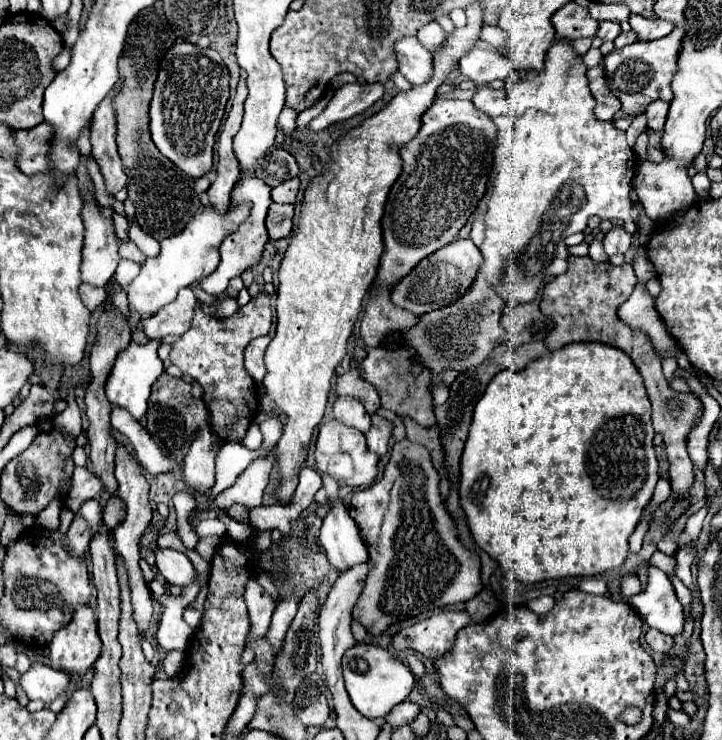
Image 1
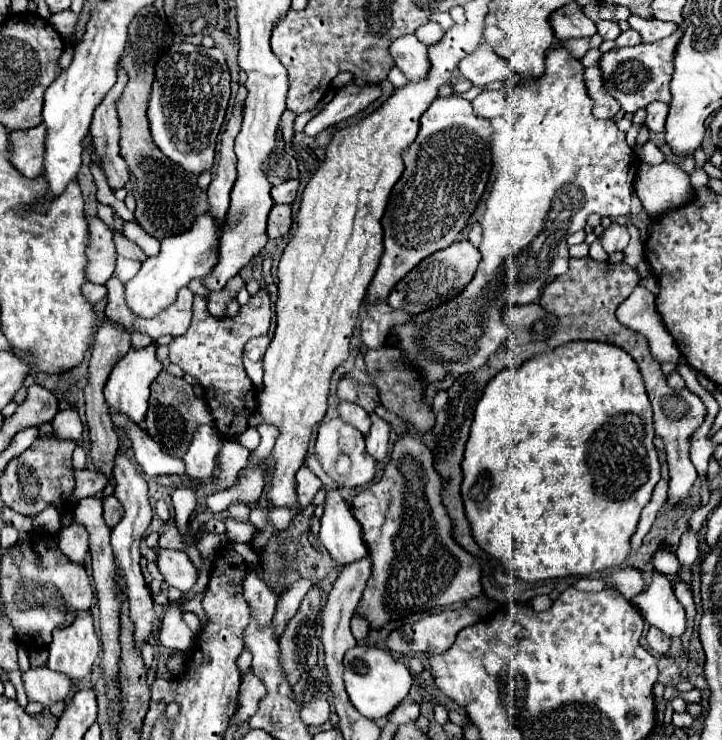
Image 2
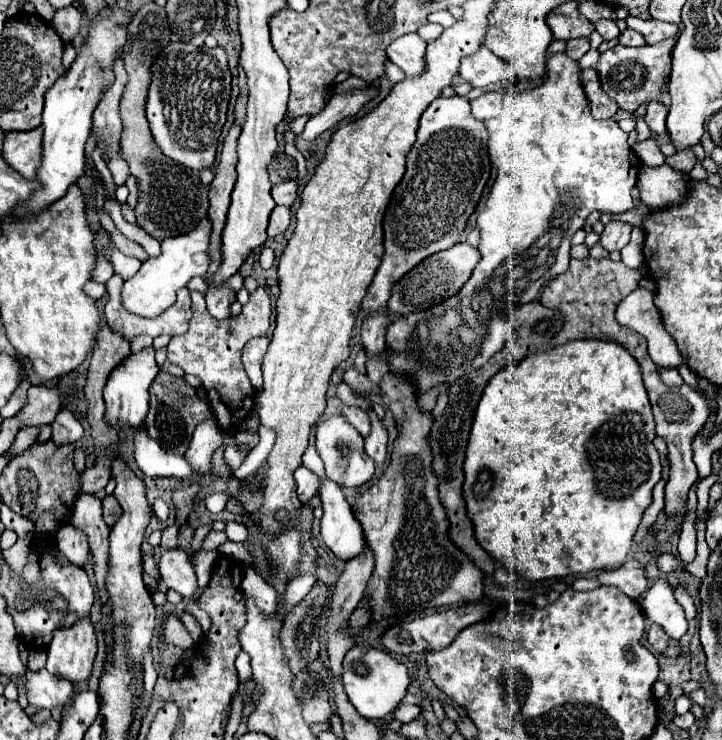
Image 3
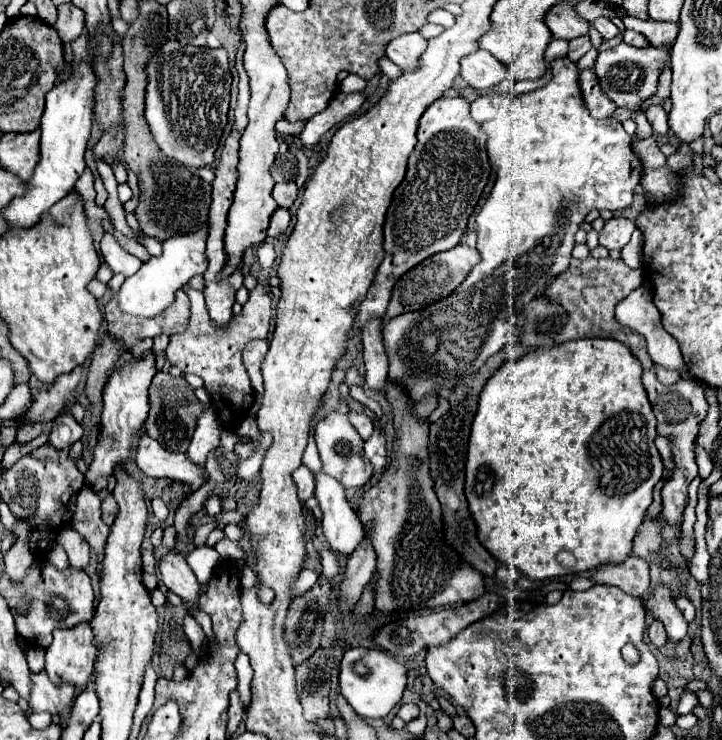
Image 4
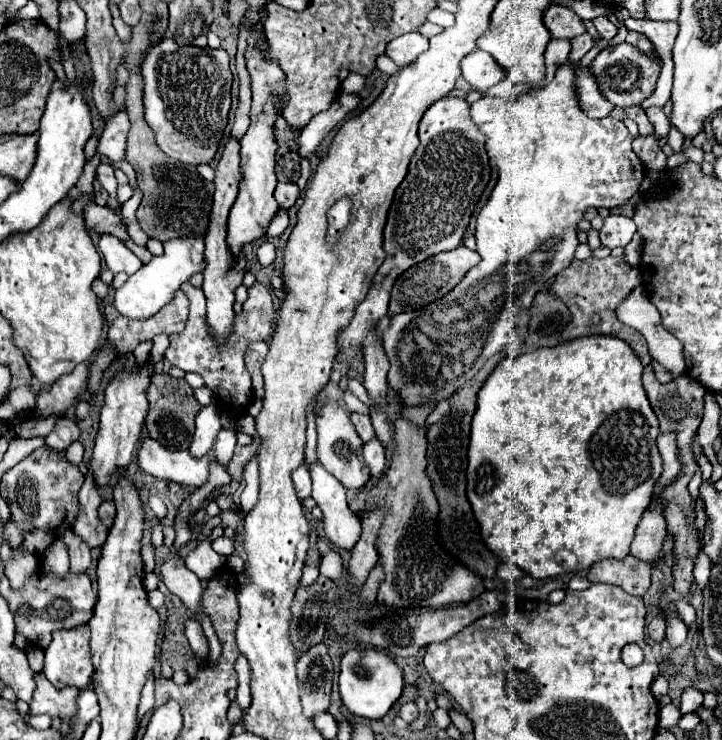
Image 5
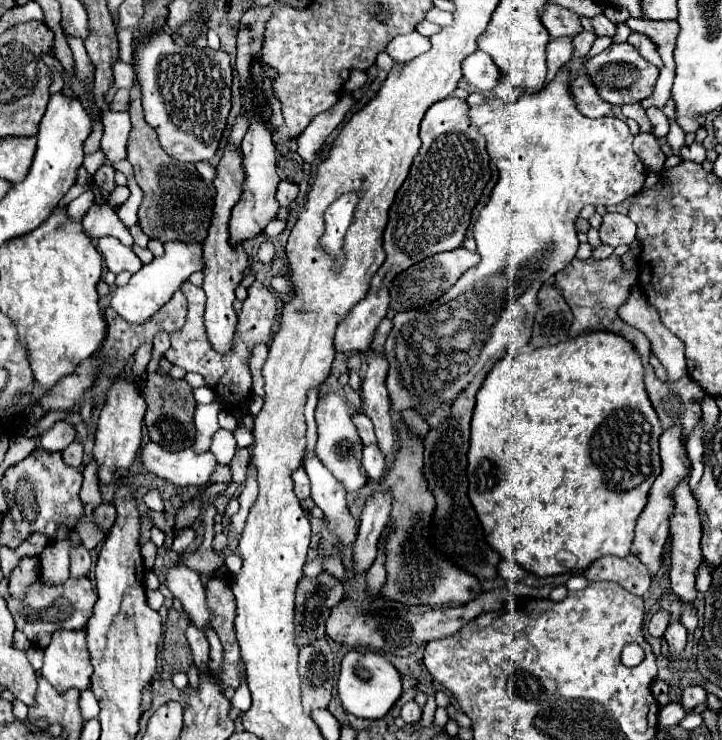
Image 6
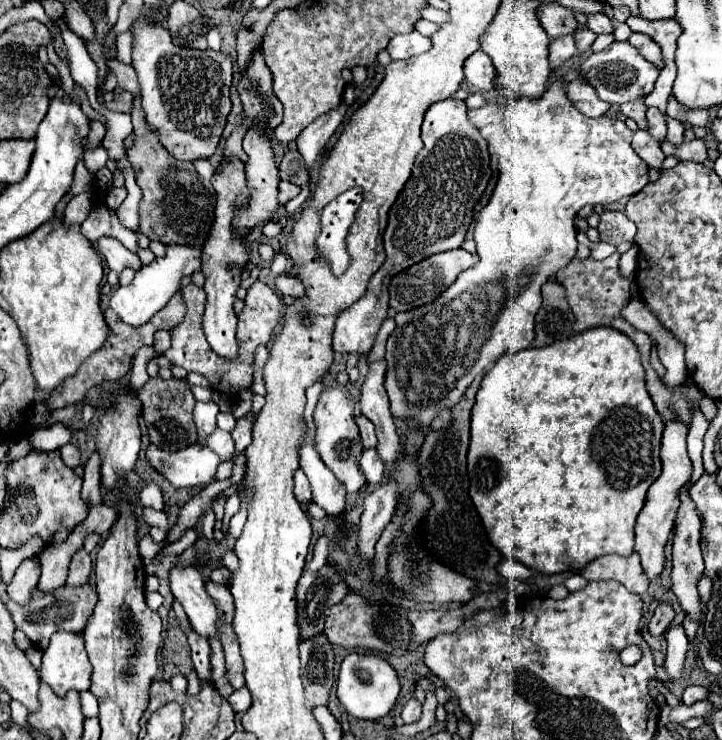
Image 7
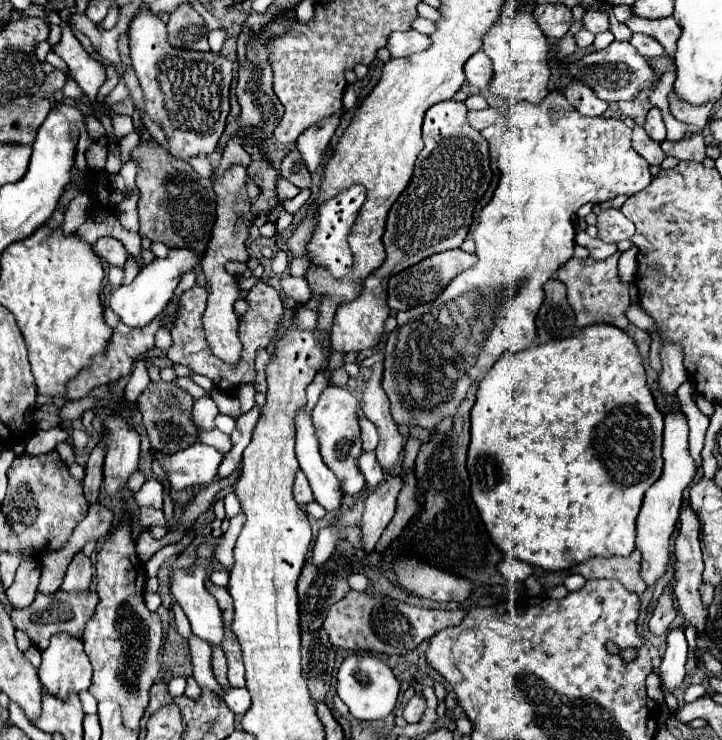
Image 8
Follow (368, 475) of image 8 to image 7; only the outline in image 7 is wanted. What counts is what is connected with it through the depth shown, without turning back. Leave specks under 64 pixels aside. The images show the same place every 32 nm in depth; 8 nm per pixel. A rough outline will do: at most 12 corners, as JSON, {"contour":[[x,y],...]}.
{"contour":[[364,448],[360,466],[368,484],[384,478],[376,448]]}

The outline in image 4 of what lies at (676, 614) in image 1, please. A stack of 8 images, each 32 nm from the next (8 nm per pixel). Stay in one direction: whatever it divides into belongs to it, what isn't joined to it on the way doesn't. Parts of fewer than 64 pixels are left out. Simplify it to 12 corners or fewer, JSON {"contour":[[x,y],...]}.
{"contour":[[658,584],[644,608],[664,624],[668,640],[680,642],[688,622],[672,590]]}

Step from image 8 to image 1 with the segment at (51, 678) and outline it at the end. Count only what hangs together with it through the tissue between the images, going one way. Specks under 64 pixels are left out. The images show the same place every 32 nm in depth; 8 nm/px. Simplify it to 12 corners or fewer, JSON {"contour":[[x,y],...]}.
{"contour":[[94,610],[50,642],[52,668],[82,676],[100,656]]}

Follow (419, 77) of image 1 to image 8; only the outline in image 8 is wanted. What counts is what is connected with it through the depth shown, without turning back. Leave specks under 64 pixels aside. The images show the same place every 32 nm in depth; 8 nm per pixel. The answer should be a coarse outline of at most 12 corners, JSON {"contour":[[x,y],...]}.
{"contour":[[394,32],[386,46],[392,58],[430,48],[430,36]]}

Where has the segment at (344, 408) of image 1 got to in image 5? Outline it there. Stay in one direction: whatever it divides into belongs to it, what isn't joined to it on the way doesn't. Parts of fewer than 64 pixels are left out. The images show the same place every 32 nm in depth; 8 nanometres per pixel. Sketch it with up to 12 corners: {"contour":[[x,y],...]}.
{"contour":[[350,414],[358,436],[364,442],[374,438],[370,416]]}

